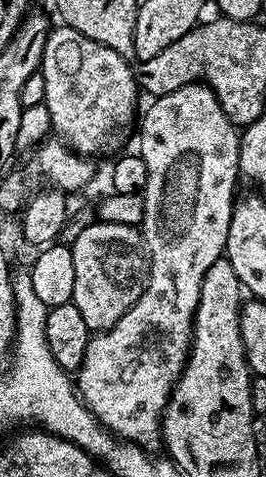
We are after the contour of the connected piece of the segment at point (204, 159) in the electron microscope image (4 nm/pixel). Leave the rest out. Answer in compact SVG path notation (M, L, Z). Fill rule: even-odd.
M206 84L184 86L170 95L155 97L150 104L151 106L146 110L146 115L143 116L142 114L140 118L140 122L142 120L142 149L140 149L140 155L144 160L144 164L147 165L147 184L142 194L144 216L142 217L140 229L150 263L150 277L144 292L140 296L140 300L136 300L136 304L132 304L132 308L128 308L128 312L124 312L124 316L120 316L120 320L116 320L116 324L112 328L95 333L91 337L88 348L84 352L82 365L76 371L78 396L81 398L82 403L93 412L99 424L105 426L110 433L115 434L118 438L123 438L125 442L135 442L136 445L141 446L147 452L153 451L154 445L159 445L162 413L164 413L166 406L170 403L170 394L174 391L174 385L177 384L178 377L180 377L183 368L186 366L186 359L190 356L190 339L194 337L194 314L200 308L204 276L208 272L208 268L212 268L212 264L216 264L216 260L223 257L226 241L228 240L228 228L230 227L236 201L234 189L237 188L238 182L240 183L240 175L238 173L240 134L233 123L230 122L229 117L224 112L224 108L221 107L220 100L217 99L209 86Z

